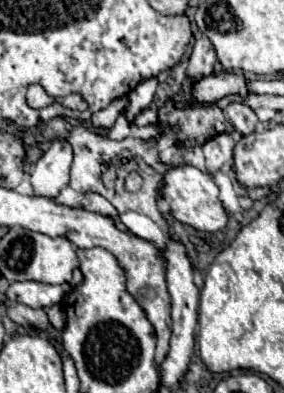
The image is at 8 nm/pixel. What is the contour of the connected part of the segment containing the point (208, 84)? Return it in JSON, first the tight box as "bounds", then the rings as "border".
{"bounds":[190,71,246,103],"border":[[[220,71],[220,73],[212,73],[208,77],[196,79],[190,87],[190,93],[196,101],[214,103],[214,101],[218,101],[218,99],[222,99],[224,95],[230,95],[230,93],[246,95],[246,81],[240,75]]]}

